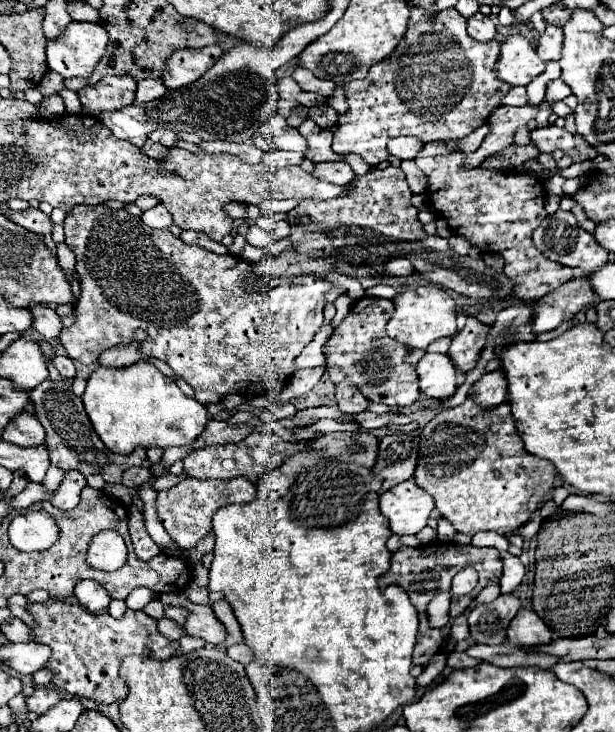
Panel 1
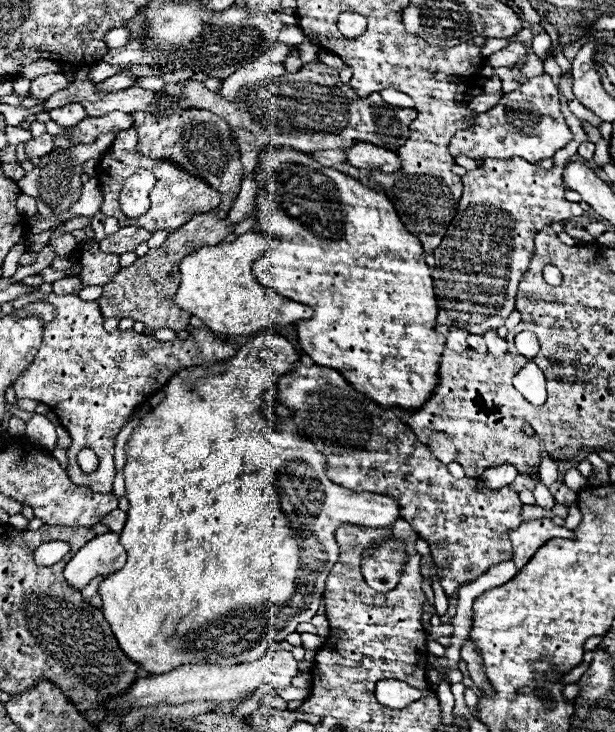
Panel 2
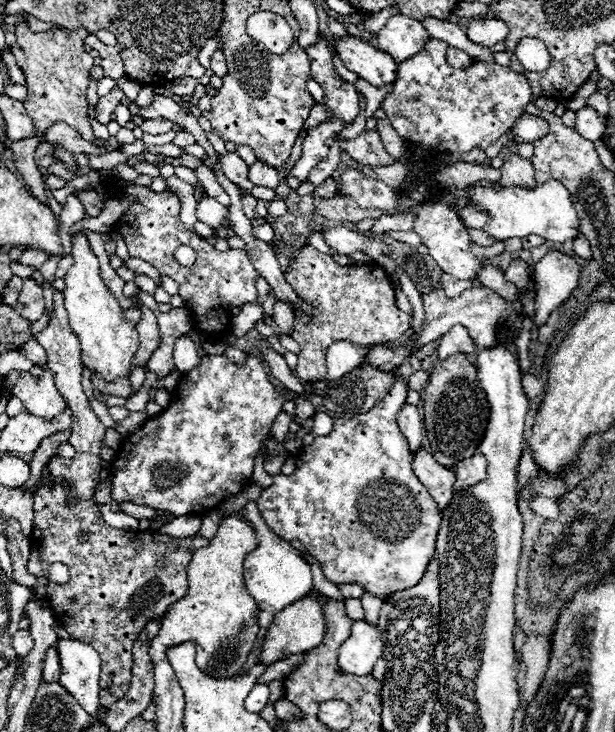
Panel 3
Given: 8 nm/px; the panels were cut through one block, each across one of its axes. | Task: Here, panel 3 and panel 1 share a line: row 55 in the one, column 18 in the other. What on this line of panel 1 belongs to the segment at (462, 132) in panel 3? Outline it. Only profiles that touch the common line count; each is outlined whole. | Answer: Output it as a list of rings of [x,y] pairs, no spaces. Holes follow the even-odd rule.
[[[22,412],[18,414],[18,418],[14,418],[12,426],[4,430],[2,440],[12,442],[16,446],[40,446],[44,442],[44,428],[38,422],[38,418],[30,412]]]

